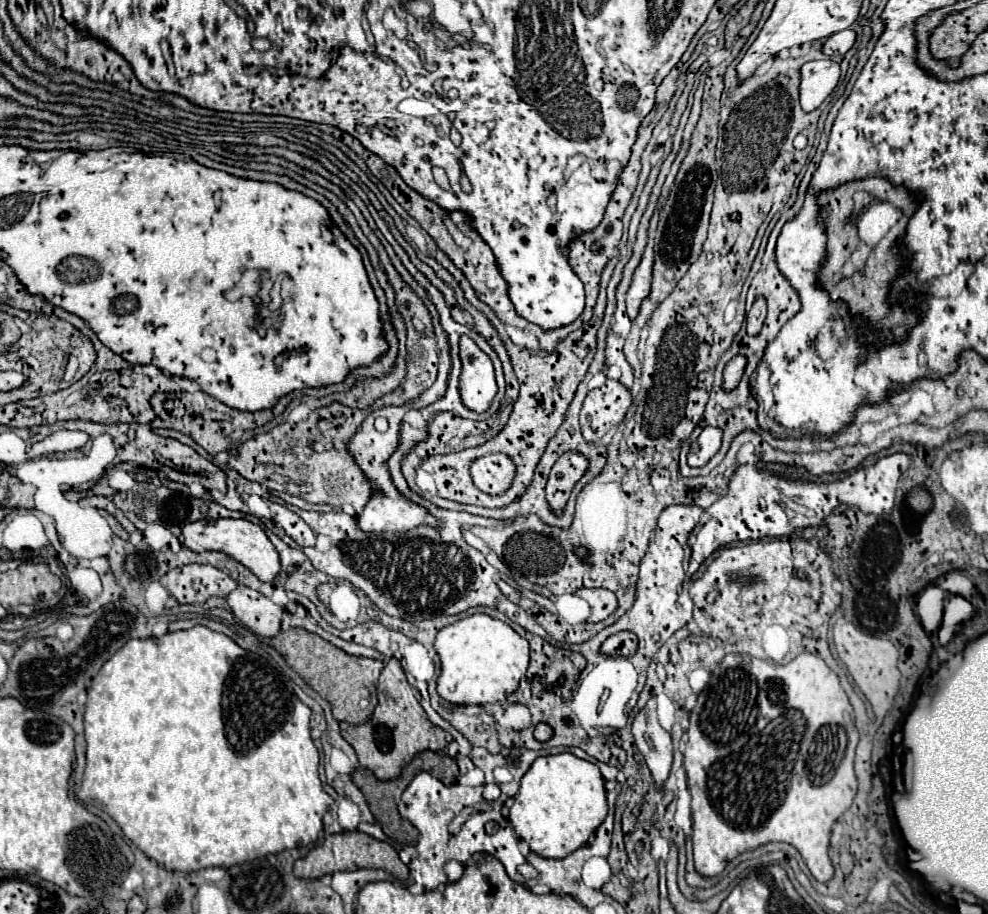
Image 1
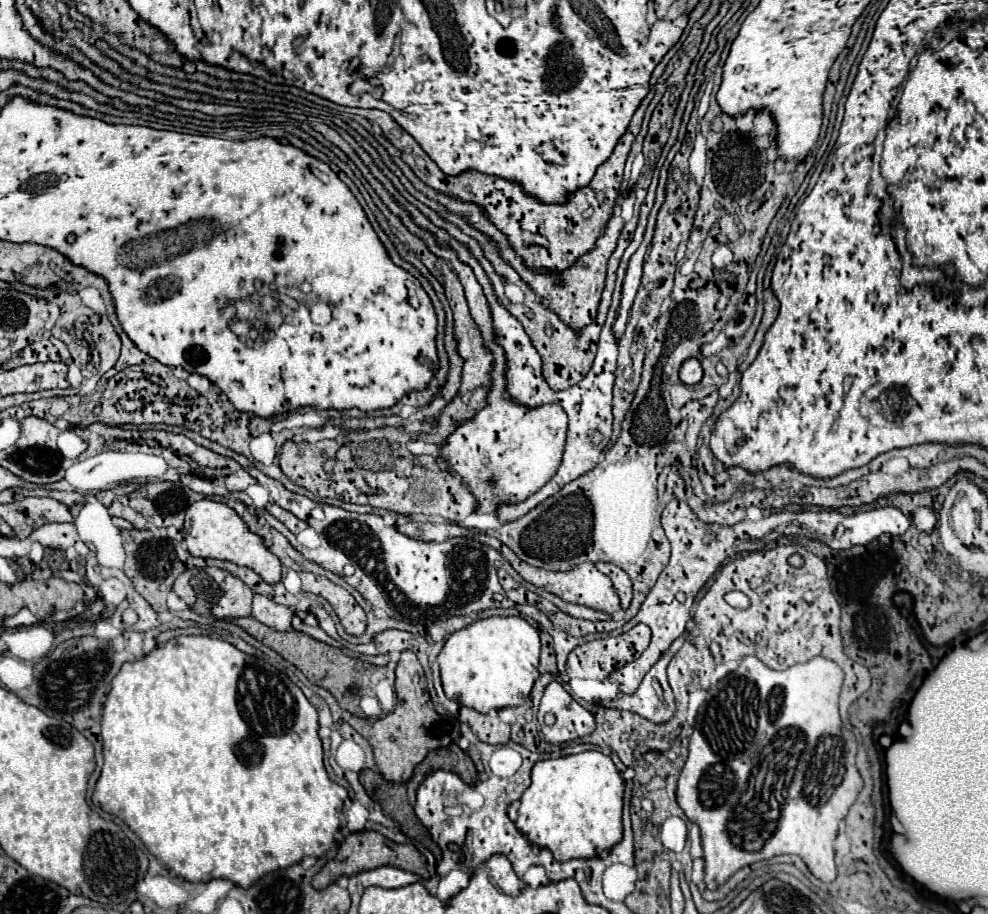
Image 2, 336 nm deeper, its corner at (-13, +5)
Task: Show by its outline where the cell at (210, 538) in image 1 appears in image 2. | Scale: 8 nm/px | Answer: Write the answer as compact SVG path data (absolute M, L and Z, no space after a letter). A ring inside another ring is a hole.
M208 498L194 502L186 512L182 536L184 536L184 542L186 542L188 552L192 556L230 560L230 562L236 562L240 566L252 568L268 584L280 582L282 562L266 548L264 538L260 534L252 532L246 526L246 522L224 502L216 502L216 500L208 500Z

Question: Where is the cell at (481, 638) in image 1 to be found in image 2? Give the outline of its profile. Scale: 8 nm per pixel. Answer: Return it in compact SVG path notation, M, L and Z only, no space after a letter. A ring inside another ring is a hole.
M484 618L454 632L442 648L438 662L444 694L476 712L520 706L538 678L540 638L524 618Z

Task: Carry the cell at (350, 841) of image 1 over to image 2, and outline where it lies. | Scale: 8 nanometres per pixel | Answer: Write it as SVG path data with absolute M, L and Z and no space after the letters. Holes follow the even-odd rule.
M362 830L362 832L354 832L354 834L348 834L346 840L342 842L338 854L334 860L330 860L314 878L312 878L312 886L316 886L316 890L322 890L324 886L336 882L336 878L340 876L352 876L352 874L358 874L358 872L364 872L364 870L374 870L378 866L396 866L396 868L402 868L402 870L408 870L408 872L414 872L422 878L428 878L428 870L424 866L424 862L420 860L420 852L412 846L412 844L396 844L392 840L388 840L386 836L378 834L378 832L372 832L372 830Z

